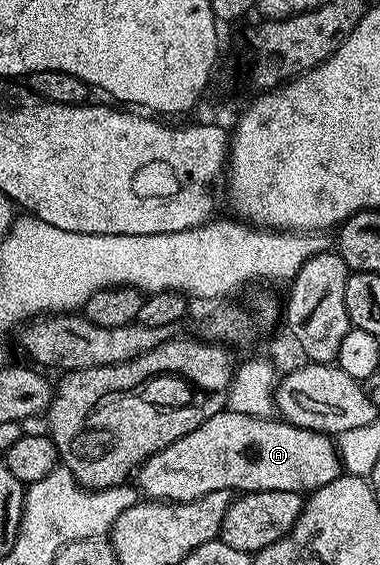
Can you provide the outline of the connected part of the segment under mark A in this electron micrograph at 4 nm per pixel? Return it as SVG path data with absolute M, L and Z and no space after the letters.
M226 407L211 415L211 419L207 419L199 427L195 427L195 431L183 435L183 439L175 439L175 443L163 447L163 451L146 459L135 474L135 485L146 498L155 501L194 501L204 493L224 489L241 493L295 491L308 495L314 489L342 476L342 473L341 454L338 453L334 438L330 434L290 425L284 419L235 413Z

